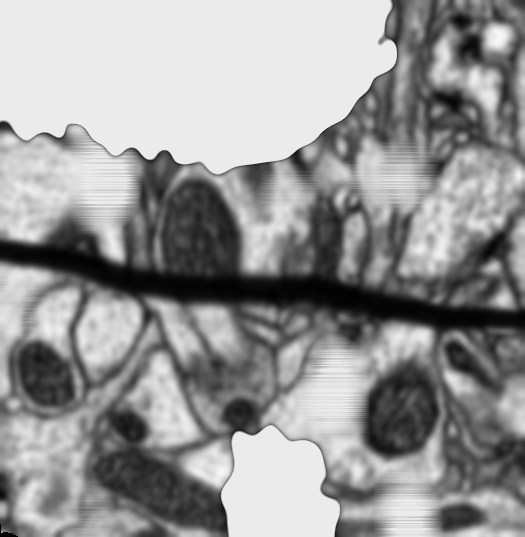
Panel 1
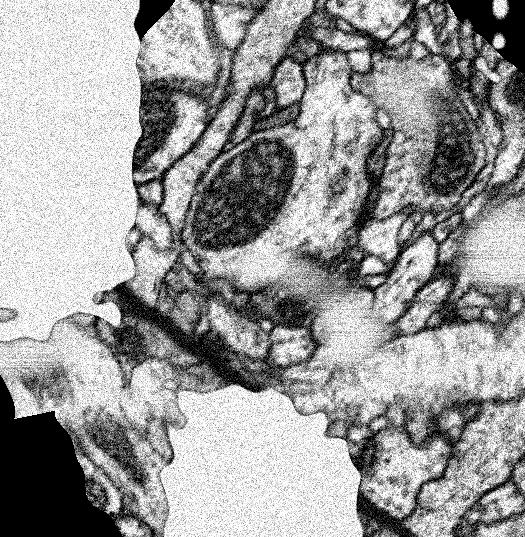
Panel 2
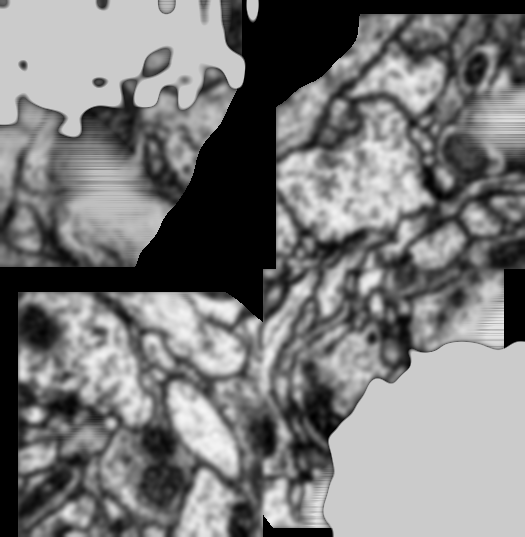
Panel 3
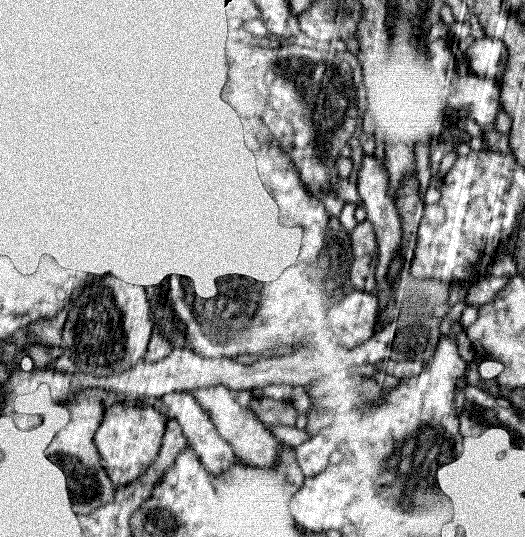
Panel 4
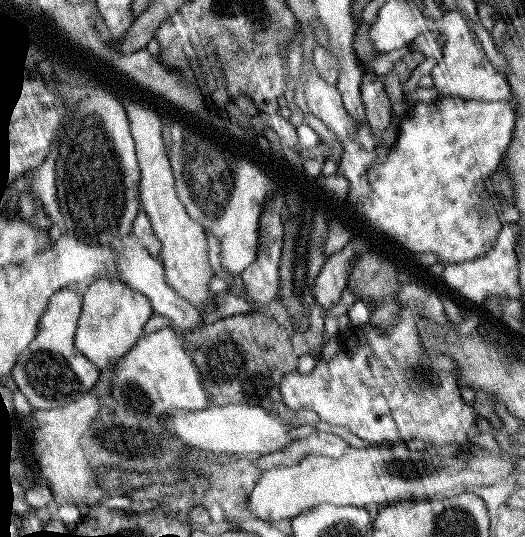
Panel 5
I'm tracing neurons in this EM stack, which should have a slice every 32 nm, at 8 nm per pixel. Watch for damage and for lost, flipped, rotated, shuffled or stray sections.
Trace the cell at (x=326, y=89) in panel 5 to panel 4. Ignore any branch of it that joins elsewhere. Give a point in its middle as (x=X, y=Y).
(x=374, y=183)

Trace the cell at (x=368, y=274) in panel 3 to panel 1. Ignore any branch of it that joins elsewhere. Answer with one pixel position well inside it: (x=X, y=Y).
(x=340, y=195)

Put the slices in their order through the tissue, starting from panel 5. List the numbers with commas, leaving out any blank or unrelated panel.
5, 3, 2, 1, 4

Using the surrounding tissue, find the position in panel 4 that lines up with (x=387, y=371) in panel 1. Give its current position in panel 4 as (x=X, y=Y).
(x=405, y=436)

